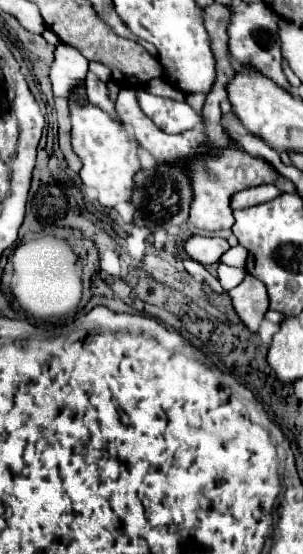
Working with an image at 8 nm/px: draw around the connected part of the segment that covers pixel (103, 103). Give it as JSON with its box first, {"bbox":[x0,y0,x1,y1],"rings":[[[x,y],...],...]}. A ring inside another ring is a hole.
{"bbox":[85,74,117,120],"rings":[[[87,74],[87,80],[85,80],[85,86],[87,86],[87,96],[89,100],[93,100],[95,106],[99,106],[103,112],[109,112],[111,116],[115,116],[117,120],[117,114],[115,114],[115,102],[109,98],[109,88],[105,82],[101,82],[95,74]]]}

